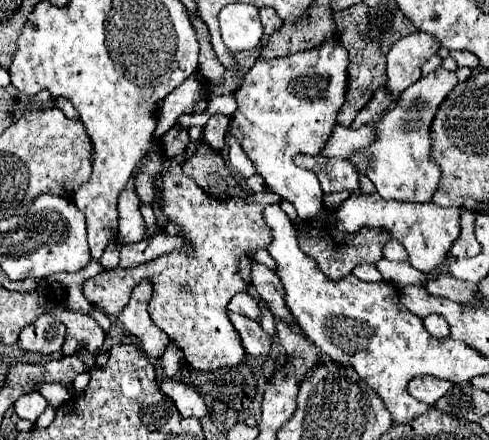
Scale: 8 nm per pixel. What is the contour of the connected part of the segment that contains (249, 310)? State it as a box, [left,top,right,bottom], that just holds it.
[229,293,261,321]

